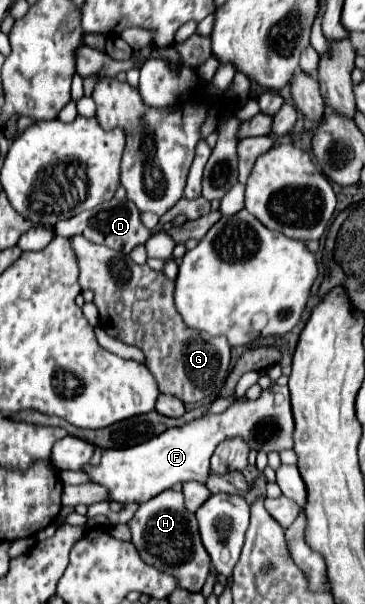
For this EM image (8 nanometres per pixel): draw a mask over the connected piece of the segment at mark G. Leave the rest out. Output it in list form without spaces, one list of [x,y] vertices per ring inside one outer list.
[[[75,235],[75,237],[69,237],[69,241],[73,247],[75,259],[79,263],[79,285],[83,291],[89,289],[95,293],[93,303],[99,309],[99,325],[105,327],[105,331],[111,337],[115,337],[127,345],[135,345],[143,351],[145,365],[151,371],[151,375],[155,377],[159,391],[181,399],[187,407],[197,403],[197,399],[207,399],[207,397],[211,397],[211,393],[219,393],[219,389],[223,387],[223,383],[229,375],[231,347],[225,337],[211,337],[203,331],[185,327],[185,323],[173,303],[175,281],[167,279],[161,271],[149,269],[149,265],[133,263],[131,257],[121,255],[121,251],[113,251],[113,249],[97,245],[97,243],[89,243],[85,237]]]

